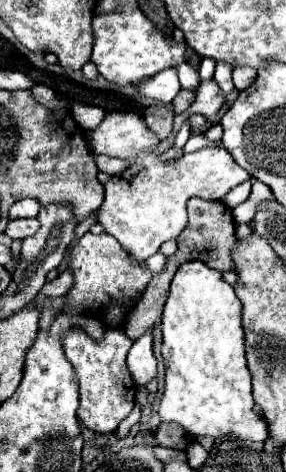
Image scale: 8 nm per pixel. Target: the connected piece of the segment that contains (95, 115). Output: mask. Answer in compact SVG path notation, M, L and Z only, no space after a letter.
M72 104L70 108L74 120L82 126L82 128L94 128L102 122L104 118L104 110L98 108L98 106L86 106L86 104Z

